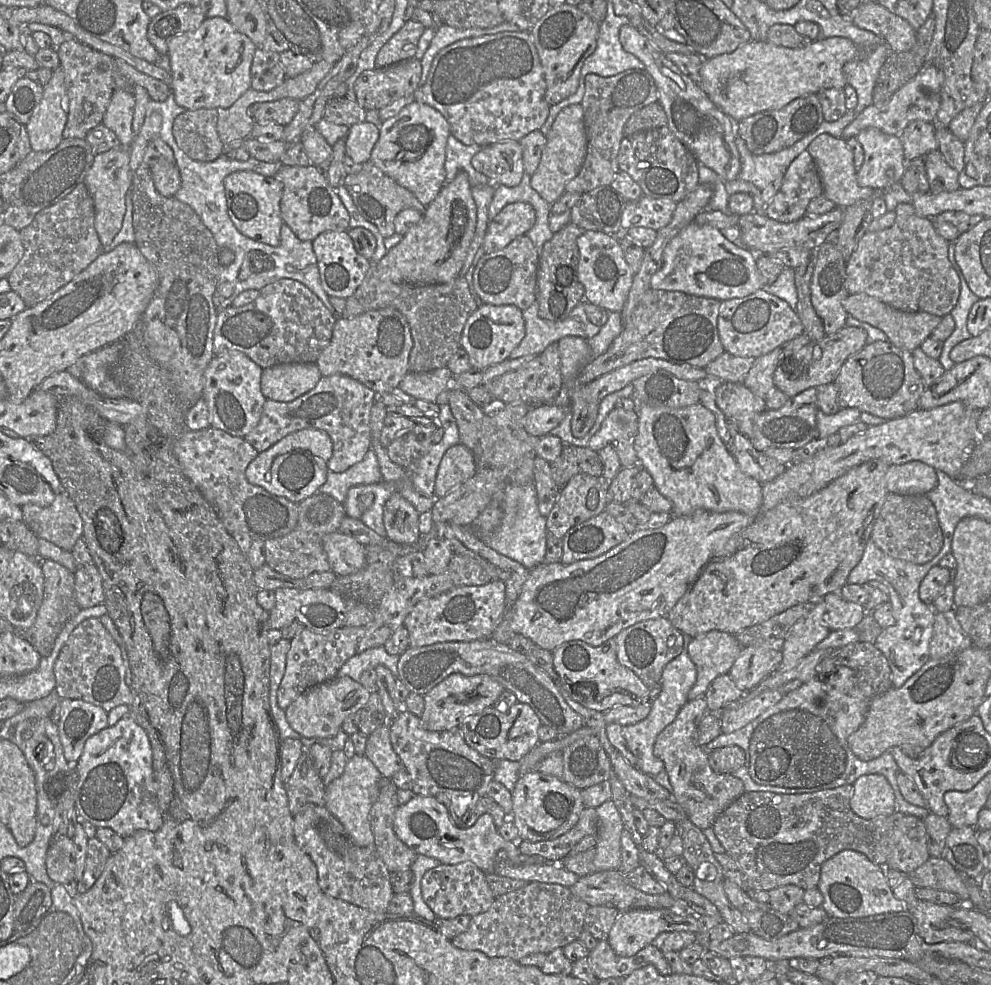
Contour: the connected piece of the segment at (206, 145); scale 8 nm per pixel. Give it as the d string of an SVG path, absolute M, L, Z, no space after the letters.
M217 109L186 110L173 122L172 133L177 146L190 159L212 162L223 154L217 132Z

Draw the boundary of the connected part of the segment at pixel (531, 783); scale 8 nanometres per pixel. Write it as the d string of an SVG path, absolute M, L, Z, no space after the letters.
M531 770L520 776L512 791L510 818L519 833L519 840L538 842L555 839L568 832L585 808L581 790L563 779Z

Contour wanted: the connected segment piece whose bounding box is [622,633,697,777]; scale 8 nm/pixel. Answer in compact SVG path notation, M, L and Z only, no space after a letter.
M682 633L684 638L683 650L679 656L670 661L663 669L660 685L662 687L660 695L651 705L649 715L642 721L622 727L622 735L627 742L627 746L636 758L636 768L643 773L655 777L664 769L664 763L653 753L657 736L671 724L681 708L688 701L688 693L697 680L697 670L695 664L689 657L688 647L693 639L691 636Z

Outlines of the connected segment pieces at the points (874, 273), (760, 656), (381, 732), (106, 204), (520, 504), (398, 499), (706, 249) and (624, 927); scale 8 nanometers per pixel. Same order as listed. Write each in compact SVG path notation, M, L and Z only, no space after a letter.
M898 204L895 214L892 226L881 231L867 231L857 243L846 265L848 293L865 293L902 311L927 312L940 317L949 314L960 294L960 280L948 258L949 242L936 232L931 218L915 213L913 204Z
M749 646L742 649L728 674L745 693L777 671L781 662L782 650Z
M389 725L378 727L367 737L364 753L385 779L405 770L402 760L392 747Z
M120 145L97 154L84 183L94 201L95 229L103 247L112 243L122 227L126 211L126 194L131 190L133 172L130 168L130 146Z
M533 478L533 483L529 483L524 486L516 485L510 481L506 484L503 499L502 522L493 534L482 541L496 552L520 563L528 570L531 570L544 561L546 553L546 533L546 517L539 512L537 493Z
M397 490L394 491L383 511L383 523L386 529L386 538L402 544L416 544L420 537L420 513Z
M693 221L665 247L662 266L652 275L650 286L654 290L681 291L720 301L743 298L766 287L757 269L756 256L726 239L719 229Z
M630 909L621 911L608 934L607 941L618 956L630 957L650 945L660 933L672 931L698 933L697 916L687 910L679 909Z

